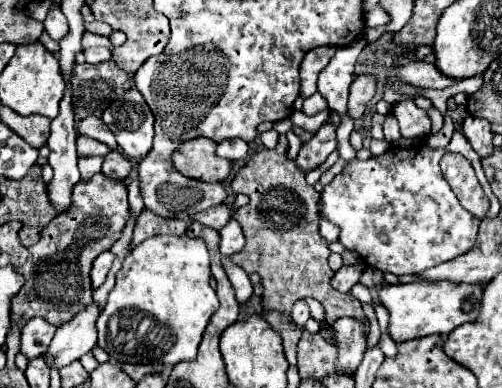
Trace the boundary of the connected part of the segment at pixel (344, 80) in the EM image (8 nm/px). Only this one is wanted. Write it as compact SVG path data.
M358 40L352 46L338 48L330 64L318 76L318 92L326 98L330 110L338 112L344 122L348 122L346 102L348 102L350 84L354 80L354 64L364 46L366 40Z

